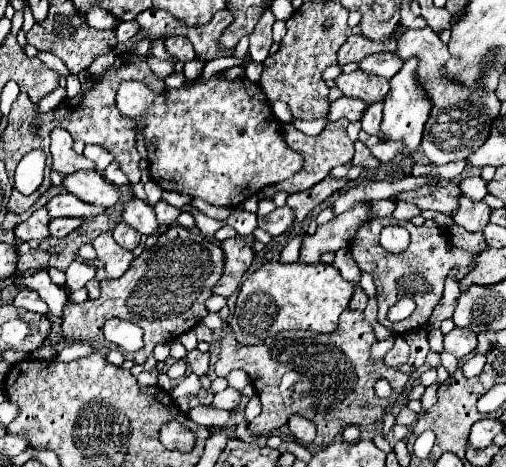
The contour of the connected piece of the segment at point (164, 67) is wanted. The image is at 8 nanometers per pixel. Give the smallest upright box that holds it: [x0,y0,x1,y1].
[148,56,174,79]

